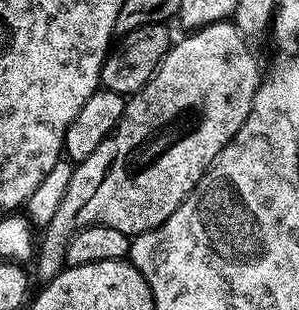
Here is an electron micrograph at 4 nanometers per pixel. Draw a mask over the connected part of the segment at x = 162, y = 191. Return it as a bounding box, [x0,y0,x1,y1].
[34,21,262,284]

